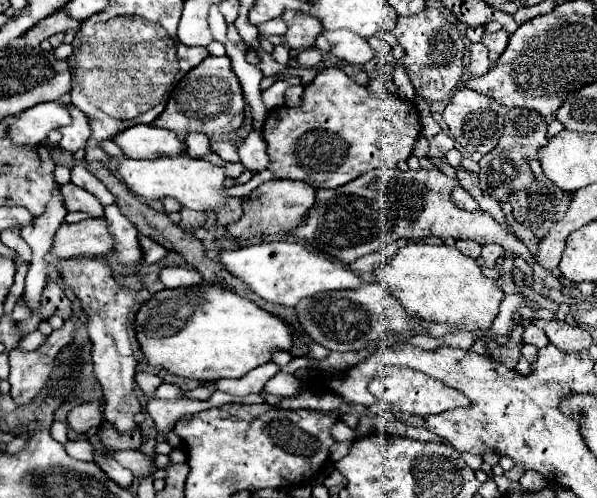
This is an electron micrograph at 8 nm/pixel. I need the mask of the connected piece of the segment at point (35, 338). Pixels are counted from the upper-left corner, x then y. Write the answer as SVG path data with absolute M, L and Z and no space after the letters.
M36 331L36 333L30 333L18 347L24 349L24 351L34 351L34 349L38 349L44 341L46 341L46 335L42 335L40 331Z

